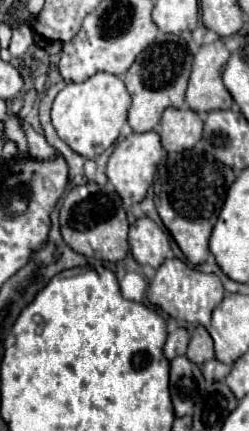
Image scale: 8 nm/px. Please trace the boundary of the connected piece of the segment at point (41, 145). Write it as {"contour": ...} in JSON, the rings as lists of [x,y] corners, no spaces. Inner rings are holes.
{"contour":[[[19,117],[19,127],[23,129],[25,137],[27,137],[27,143],[29,143],[29,155],[35,157],[35,159],[53,159],[57,157],[55,149],[45,141],[45,137],[41,133],[37,133],[29,123],[25,123],[21,117]]]}

